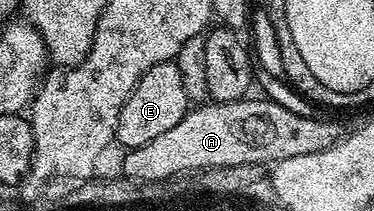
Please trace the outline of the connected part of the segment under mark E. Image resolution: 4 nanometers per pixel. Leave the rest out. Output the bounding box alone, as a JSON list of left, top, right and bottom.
[115,62,189,150]

